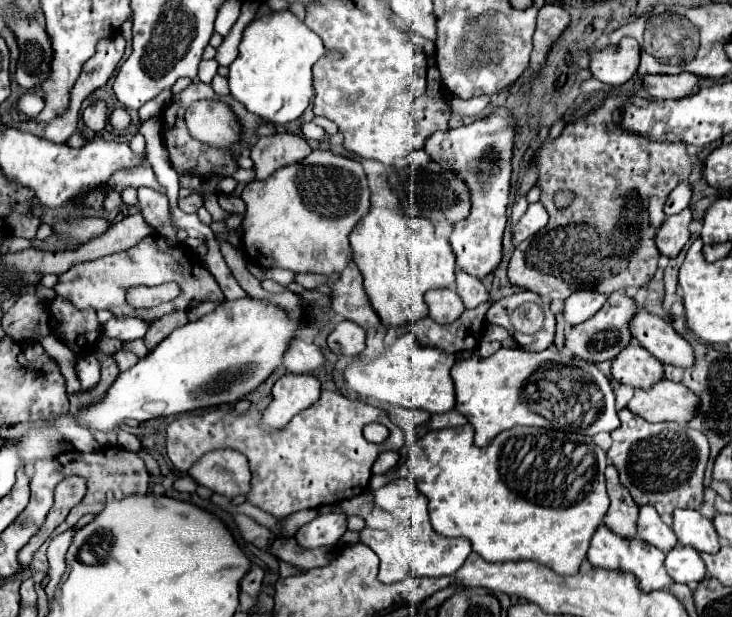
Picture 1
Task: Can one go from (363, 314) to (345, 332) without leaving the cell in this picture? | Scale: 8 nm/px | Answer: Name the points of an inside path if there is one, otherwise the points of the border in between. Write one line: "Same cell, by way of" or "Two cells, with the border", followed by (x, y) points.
Two cells, with the border (345, 320), (357, 323), (358, 325), (360, 325), (360, 327), (363, 327), (366, 330), (366, 348), (364, 349), (364, 351), (362, 351), (360, 357)

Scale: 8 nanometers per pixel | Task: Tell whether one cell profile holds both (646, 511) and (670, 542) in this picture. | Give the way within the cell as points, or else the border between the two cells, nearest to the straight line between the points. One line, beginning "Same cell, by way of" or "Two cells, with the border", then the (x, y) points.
Same cell, by way of (666, 535)

